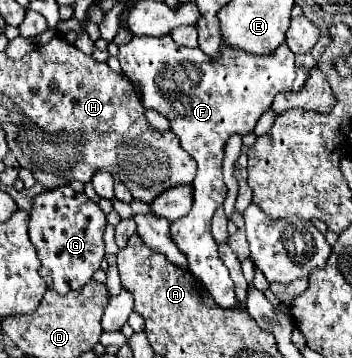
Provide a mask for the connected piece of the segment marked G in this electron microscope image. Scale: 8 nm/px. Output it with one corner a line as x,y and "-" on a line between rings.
57,187
35,197
29,235
41,259
39,275
49,289
57,291
59,295
67,295
69,291
81,289
91,281
93,273
105,259
103,231
105,213
85,193
77,193
71,187

